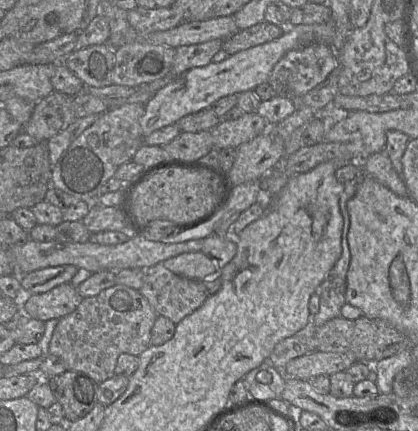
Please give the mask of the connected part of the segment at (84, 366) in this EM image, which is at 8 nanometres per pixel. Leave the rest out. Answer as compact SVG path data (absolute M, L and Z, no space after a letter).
M116 284L96 296L83 298L72 313L59 319L48 353L61 358L67 370L81 372L103 383L115 375L119 355L139 356L151 345L151 331L157 317L138 290Z

